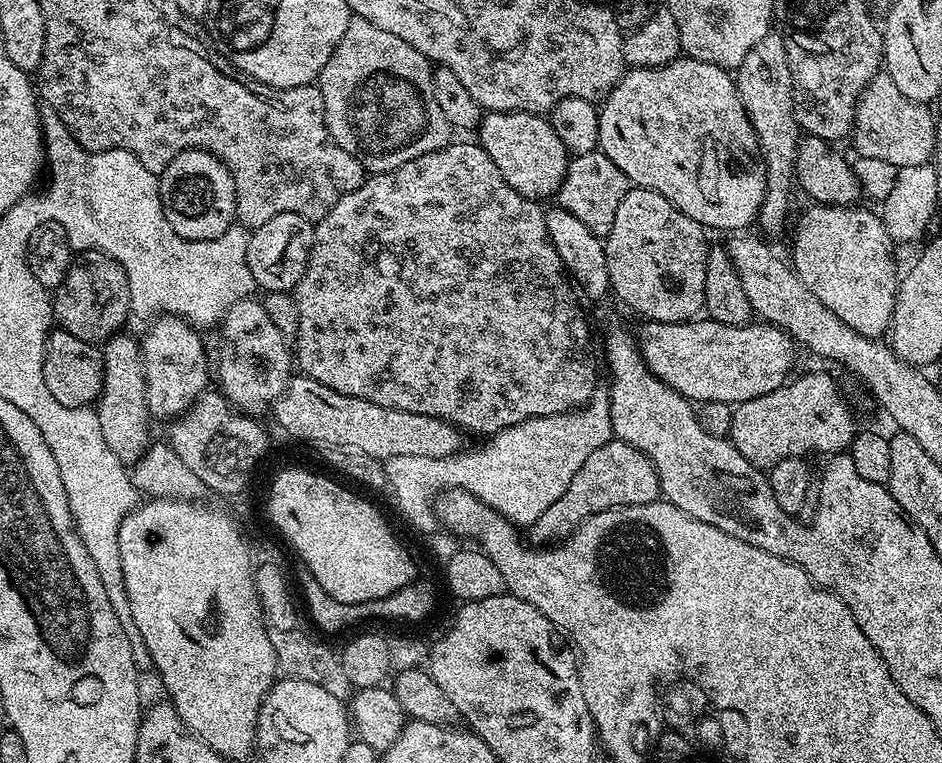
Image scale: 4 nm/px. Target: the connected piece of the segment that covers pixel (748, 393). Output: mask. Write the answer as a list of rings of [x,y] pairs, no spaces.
[[[693,318],[680,324],[641,325],[638,343],[646,366],[675,392],[697,405],[722,402],[735,406],[750,402],[750,398],[762,398],[762,394],[783,388],[793,375],[797,341],[774,324],[749,322],[726,326],[711,318]]]

